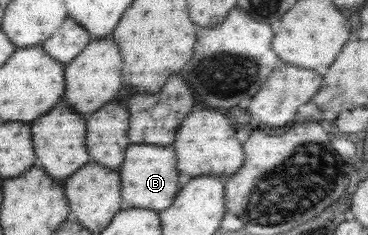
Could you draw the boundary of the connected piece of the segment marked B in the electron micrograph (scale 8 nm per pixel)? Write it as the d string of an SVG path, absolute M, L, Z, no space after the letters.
M129 145L125 151L123 164L117 171L121 179L122 210L145 209L159 213L173 204L182 188L179 184L177 155L171 146Z

